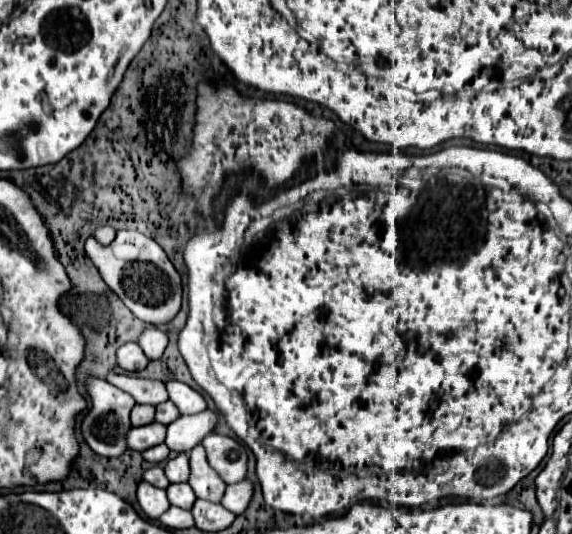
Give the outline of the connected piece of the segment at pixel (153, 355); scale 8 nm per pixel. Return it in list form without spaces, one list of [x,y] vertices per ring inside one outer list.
[[[148,328],[138,338],[138,346],[144,350],[144,354],[150,360],[160,358],[164,348],[166,348],[166,344],[168,344],[168,336],[164,332],[160,332],[158,328]]]

